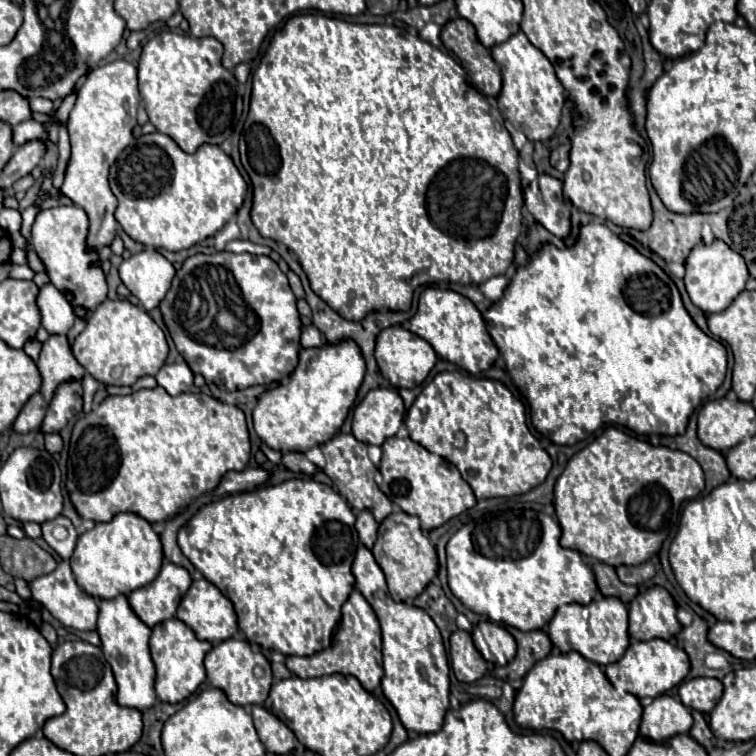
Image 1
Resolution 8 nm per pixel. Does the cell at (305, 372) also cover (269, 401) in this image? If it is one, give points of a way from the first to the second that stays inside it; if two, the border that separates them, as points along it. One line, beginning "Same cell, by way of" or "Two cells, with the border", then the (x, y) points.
Same cell, by way of (286, 405), (273, 397)

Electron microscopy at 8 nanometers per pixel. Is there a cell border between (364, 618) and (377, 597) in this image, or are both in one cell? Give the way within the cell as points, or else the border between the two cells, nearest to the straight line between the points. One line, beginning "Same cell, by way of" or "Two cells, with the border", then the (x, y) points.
Two cells, with the border (355, 589), (358, 589), (366, 598), (368, 604), (372, 606), (381, 626), (384, 677), (379, 689)

